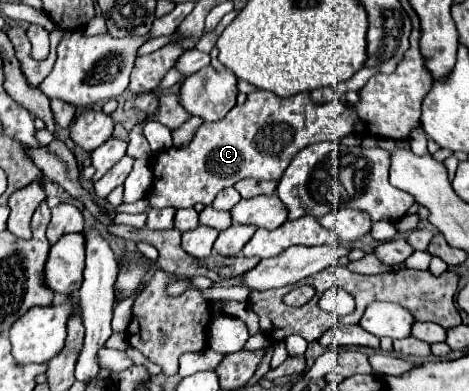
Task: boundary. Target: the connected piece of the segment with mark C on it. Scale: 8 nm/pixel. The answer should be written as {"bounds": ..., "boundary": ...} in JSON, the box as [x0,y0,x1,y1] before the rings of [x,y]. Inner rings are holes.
{"bounds":[150,29,432,207],"boundary":[[[412,29],[410,35],[410,49],[406,51],[406,57],[400,61],[396,73],[392,75],[374,75],[368,79],[368,83],[360,89],[360,99],[354,105],[344,105],[342,101],[330,101],[324,105],[316,105],[310,99],[310,93],[296,93],[292,97],[278,97],[272,91],[254,91],[248,95],[244,105],[232,107],[224,119],[202,123],[196,131],[194,139],[186,147],[172,147],[162,153],[154,153],[150,157],[150,165],[154,171],[154,181],[150,187],[152,195],[152,207],[194,207],[196,203],[210,205],[218,191],[232,187],[240,179],[264,179],[264,181],[278,181],[286,167],[290,165],[292,157],[302,151],[304,147],[320,141],[340,141],[346,135],[352,135],[358,127],[358,133],[372,133],[374,137],[388,137],[388,139],[408,139],[410,131],[420,125],[420,105],[424,95],[432,87],[432,75],[424,63],[424,57],[420,53],[420,31]]]}

